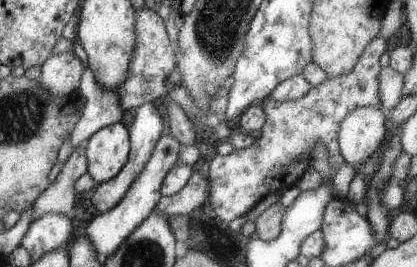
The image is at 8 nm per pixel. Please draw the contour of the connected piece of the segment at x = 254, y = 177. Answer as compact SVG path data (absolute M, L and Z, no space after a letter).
M379 36L373 38L361 52L361 56L357 58L355 66L347 71L347 74L337 74L337 76L327 77L319 86L311 86L309 92L301 98L295 100L285 100L283 102L273 102L266 97L259 101L265 113L265 122L260 128L261 136L255 139L255 142L249 148L235 149L233 152L225 156L215 155L209 162L209 166L205 166L205 174L208 178L209 186L209 202L213 207L213 212L219 220L223 222L231 222L235 217L245 215L257 202L267 196L269 192L283 192L290 186L295 185L297 178L308 168L307 162L311 158L311 152L315 146L325 146L329 156L329 164L333 171L344 162L341 156L338 144L337 133L339 130L339 122L343 120L343 116L347 116L351 110L355 108L376 108L379 109L378 102L378 80L377 75L381 66L379 58L383 53L387 53L387 42Z

